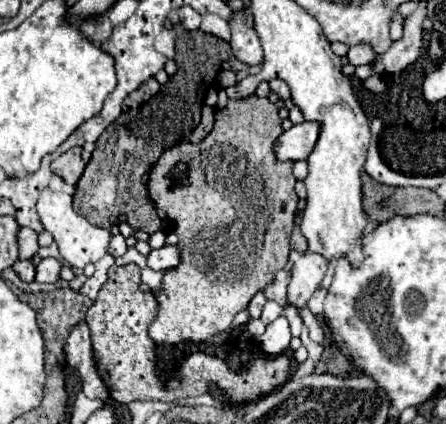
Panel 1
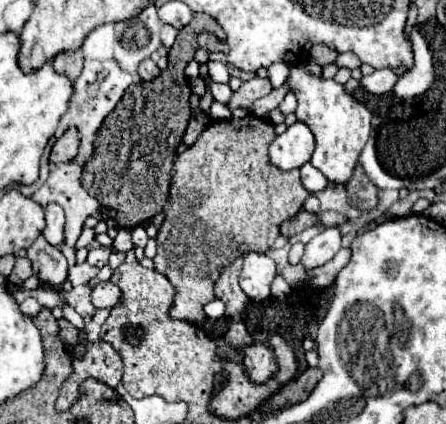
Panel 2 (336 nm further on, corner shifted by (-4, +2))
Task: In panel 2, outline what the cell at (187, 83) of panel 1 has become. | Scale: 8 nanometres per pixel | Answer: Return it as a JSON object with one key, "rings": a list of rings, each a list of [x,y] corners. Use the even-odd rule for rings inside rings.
{"rings":[[[195,14],[193,20],[197,22],[191,22],[179,30],[175,44],[169,50],[167,68],[155,80],[131,86],[115,110],[103,120],[95,138],[93,158],[85,164],[81,178],[85,190],[93,194],[103,208],[115,210],[115,222],[119,228],[135,228],[145,224],[167,204],[173,158],[177,156],[177,146],[181,144],[181,136],[191,118],[191,90],[187,86],[183,68],[193,60],[197,48],[227,52],[225,32],[211,16]],[[139,96],[143,98],[141,110]]]}

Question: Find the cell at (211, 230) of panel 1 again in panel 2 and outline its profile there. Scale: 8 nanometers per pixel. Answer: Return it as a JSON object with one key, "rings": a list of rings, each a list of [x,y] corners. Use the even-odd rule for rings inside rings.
{"rings":[[[253,114],[245,118],[231,118],[211,122],[195,140],[191,148],[177,156],[171,180],[169,202],[163,208],[165,220],[157,234],[157,254],[153,258],[155,270],[165,274],[175,288],[175,302],[171,308],[171,318],[185,320],[191,324],[201,324],[203,304],[213,300],[213,286],[219,272],[229,266],[235,258],[247,252],[267,252],[275,238],[279,236],[281,222],[293,218],[301,208],[303,202],[311,196],[299,180],[299,170],[283,172],[269,160],[269,144],[275,140],[275,128],[269,120],[257,118]]]}

